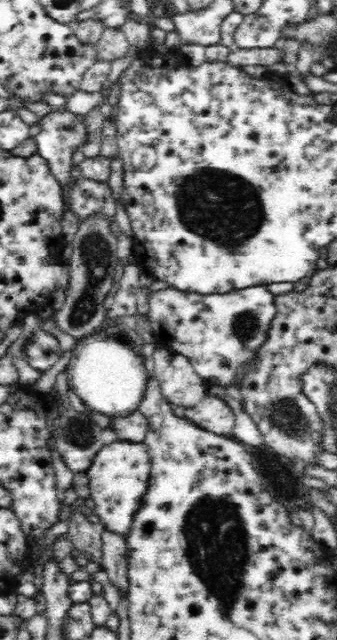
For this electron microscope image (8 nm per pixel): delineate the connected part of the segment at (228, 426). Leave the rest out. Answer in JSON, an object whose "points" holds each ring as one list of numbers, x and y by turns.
{"points":[[208,394,196,405,184,409,183,418,210,433,230,437,235,416,220,398]]}

